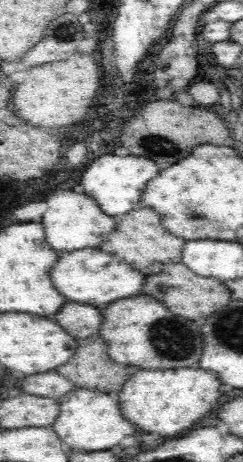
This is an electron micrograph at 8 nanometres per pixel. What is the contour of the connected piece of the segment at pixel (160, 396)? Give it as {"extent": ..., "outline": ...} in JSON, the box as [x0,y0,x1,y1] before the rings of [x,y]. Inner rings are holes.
{"extent":[119,369,221,437],"outline":[[[163,369],[163,371],[137,371],[135,381],[121,387],[119,403],[127,421],[145,433],[163,437],[183,435],[195,421],[207,417],[221,403],[221,381],[215,373],[203,369]]]}

